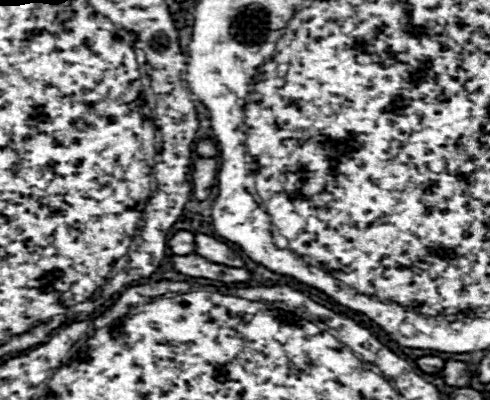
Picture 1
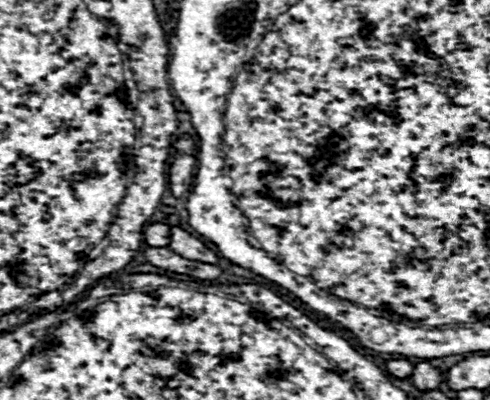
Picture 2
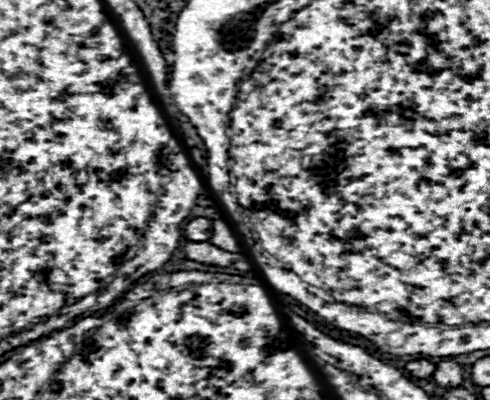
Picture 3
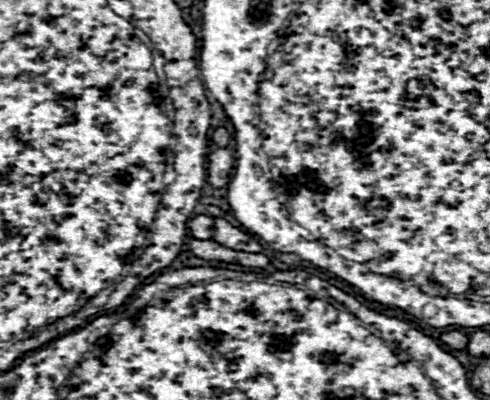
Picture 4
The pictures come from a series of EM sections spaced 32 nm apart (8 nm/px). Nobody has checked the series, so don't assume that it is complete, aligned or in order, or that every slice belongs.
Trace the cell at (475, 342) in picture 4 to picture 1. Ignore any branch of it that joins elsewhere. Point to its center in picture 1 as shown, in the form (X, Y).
(457, 374)

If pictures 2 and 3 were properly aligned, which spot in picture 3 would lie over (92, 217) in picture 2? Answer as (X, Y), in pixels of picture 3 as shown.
(128, 218)

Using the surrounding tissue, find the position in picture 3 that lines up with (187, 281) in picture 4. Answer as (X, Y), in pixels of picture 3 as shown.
(177, 284)

